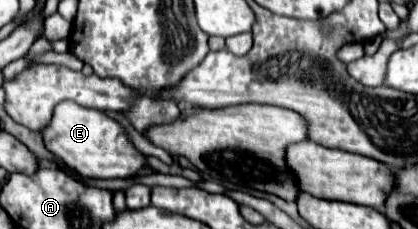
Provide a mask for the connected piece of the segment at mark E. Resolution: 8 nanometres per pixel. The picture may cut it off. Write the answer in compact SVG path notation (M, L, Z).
M71 100L55 108L55 120L51 120L51 128L43 134L43 142L49 152L61 156L85 178L131 178L149 166L147 156L135 148L125 124Z

